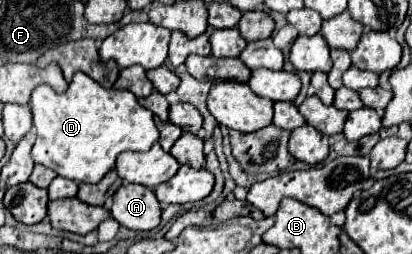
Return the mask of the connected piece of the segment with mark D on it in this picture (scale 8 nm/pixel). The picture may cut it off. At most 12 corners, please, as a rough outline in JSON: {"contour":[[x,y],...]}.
{"contour":[[83,72],[29,106],[33,160],[79,184],[159,138],[129,90]]}

